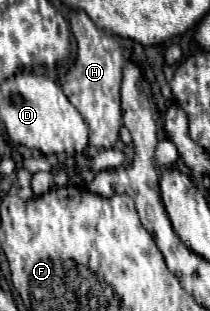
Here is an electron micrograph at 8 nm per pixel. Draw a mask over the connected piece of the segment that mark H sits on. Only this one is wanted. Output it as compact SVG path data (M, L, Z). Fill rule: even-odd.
M76 18L74 24L76 24L74 38L78 42L78 54L74 64L60 78L60 86L68 96L68 100L78 108L78 112L86 120L90 146L106 150L112 148L120 138L120 126L122 126L120 82L122 82L122 66L126 64L126 60L122 56L118 42L108 32L98 28L98 36L82 36L84 22L80 24L80 18Z

